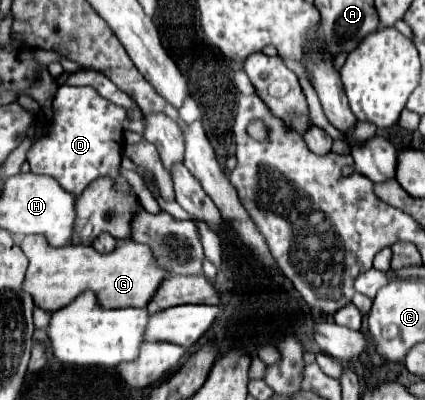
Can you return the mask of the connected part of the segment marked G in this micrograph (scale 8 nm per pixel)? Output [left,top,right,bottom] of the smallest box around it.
[20,235,168,311]

